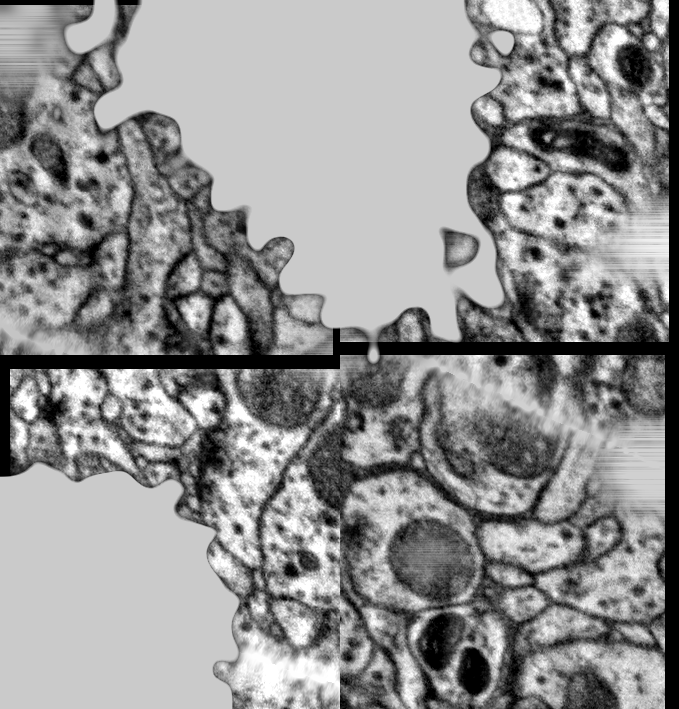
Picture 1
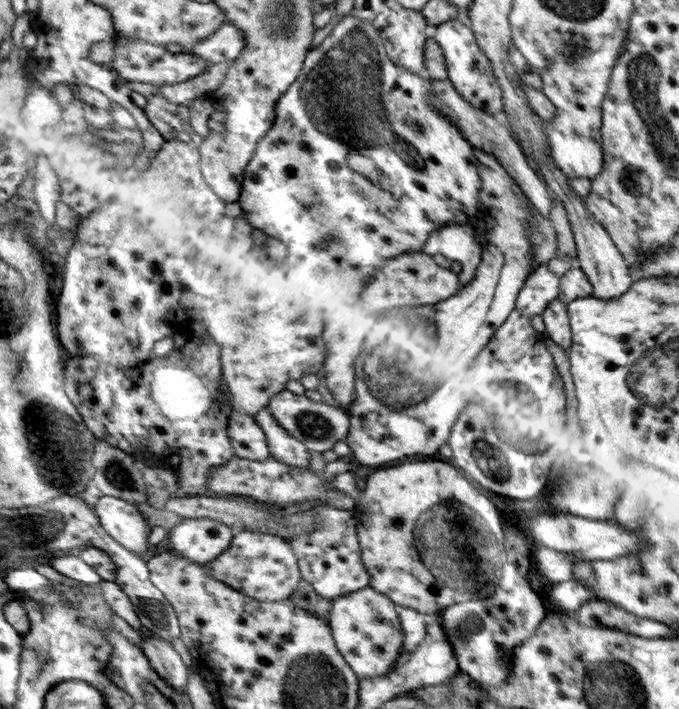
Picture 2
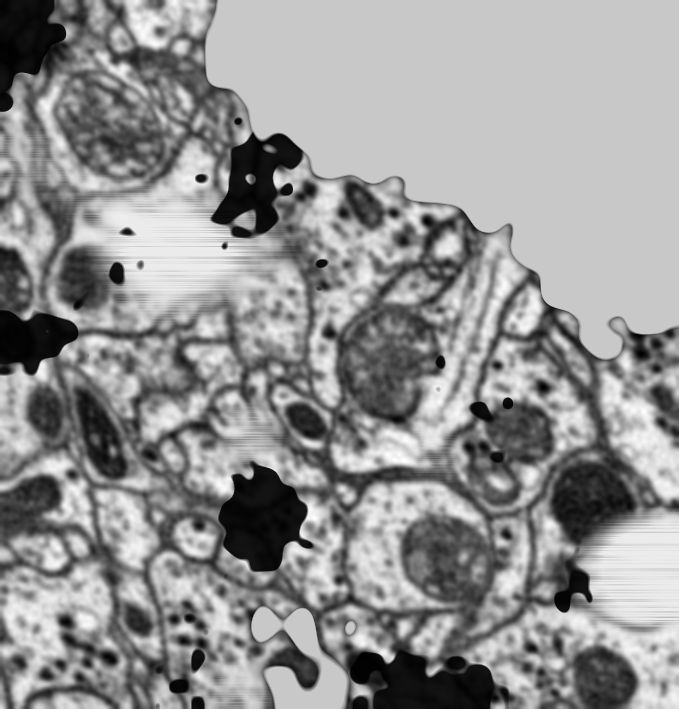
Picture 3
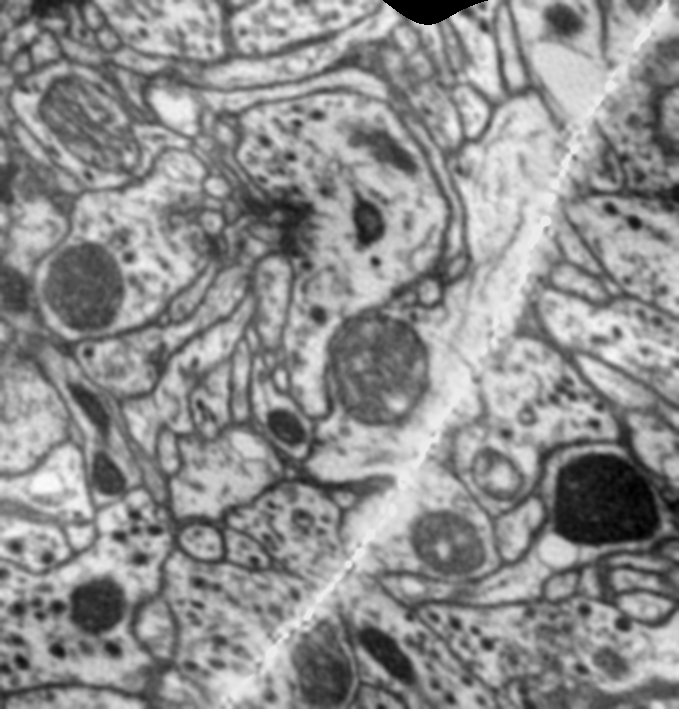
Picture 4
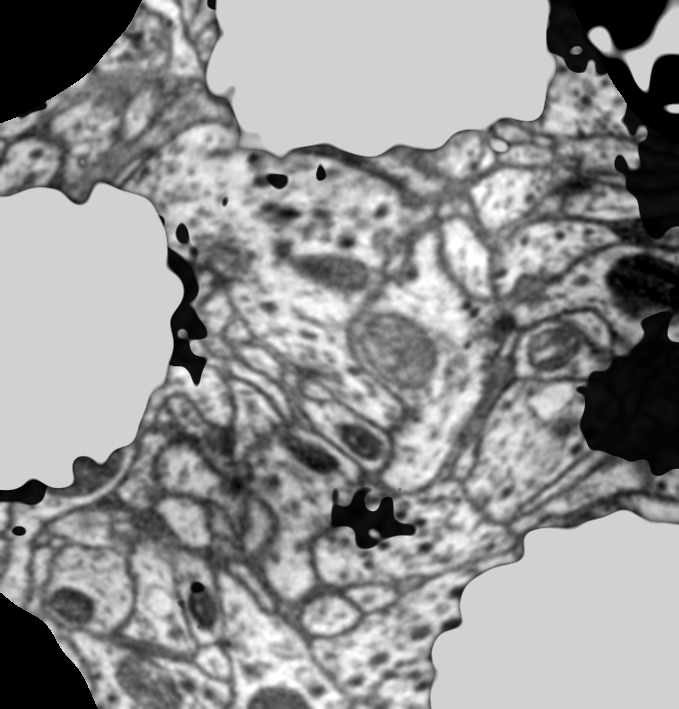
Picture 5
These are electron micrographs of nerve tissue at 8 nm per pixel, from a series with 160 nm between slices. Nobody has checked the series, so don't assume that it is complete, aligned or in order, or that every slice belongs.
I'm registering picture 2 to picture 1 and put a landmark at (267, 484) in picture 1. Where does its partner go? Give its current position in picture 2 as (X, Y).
(260, 121)

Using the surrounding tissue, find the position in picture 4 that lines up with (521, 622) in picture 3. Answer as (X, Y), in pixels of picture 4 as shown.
(521, 607)

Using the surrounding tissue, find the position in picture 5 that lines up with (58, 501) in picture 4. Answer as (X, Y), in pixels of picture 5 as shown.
(174, 646)

